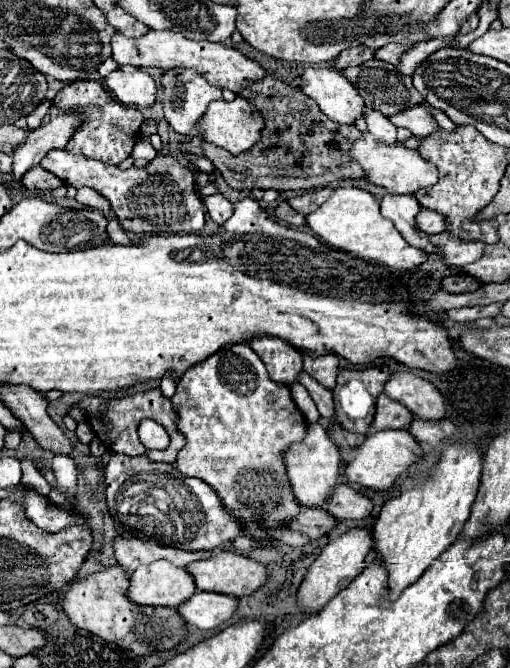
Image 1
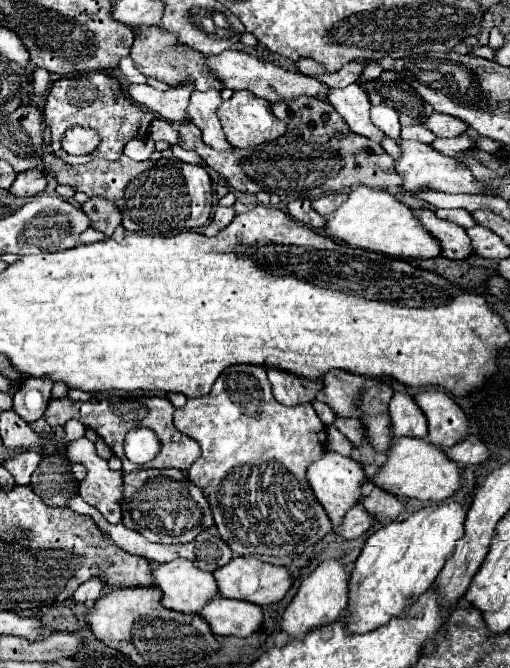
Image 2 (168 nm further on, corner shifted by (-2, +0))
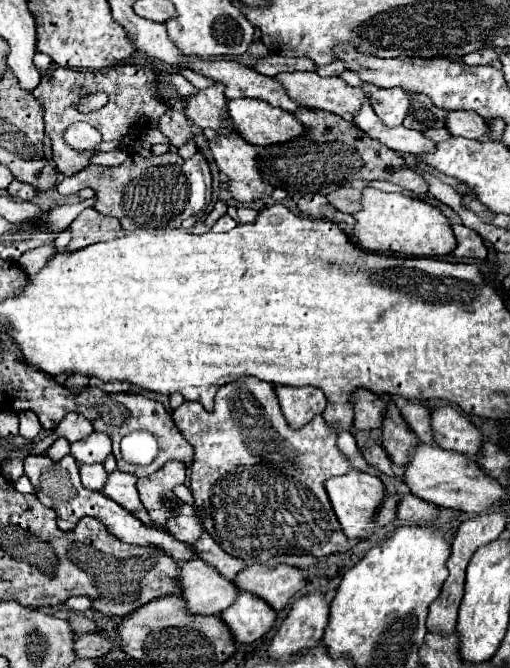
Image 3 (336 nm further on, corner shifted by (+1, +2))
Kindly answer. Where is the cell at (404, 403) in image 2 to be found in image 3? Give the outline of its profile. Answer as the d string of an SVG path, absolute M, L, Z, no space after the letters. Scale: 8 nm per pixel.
M408 402L406 406L402 406L400 412L402 412L402 418L406 420L406 424L412 428L412 432L418 436L418 440L424 444L432 444L430 410L426 408L426 412L424 412L424 404L420 404L420 402Z

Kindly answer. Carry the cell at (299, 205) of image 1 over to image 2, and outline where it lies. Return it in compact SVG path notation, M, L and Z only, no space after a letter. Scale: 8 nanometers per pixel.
M337 192L337 194L329 194L329 196L323 196L323 198L315 200L315 202L313 202L313 208L315 208L319 214L327 216L327 214L335 212L345 200L347 200L347 194Z

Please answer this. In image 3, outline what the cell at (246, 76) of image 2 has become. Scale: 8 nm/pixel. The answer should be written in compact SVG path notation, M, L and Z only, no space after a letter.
M316 72L276 74L286 94L306 108L320 108L338 116L356 114L366 94L362 88L348 86L342 78L320 78Z

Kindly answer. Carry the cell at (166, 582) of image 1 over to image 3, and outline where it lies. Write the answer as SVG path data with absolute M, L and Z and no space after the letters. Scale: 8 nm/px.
M200 558L178 562L176 584L190 614L220 614L238 596L236 586Z

